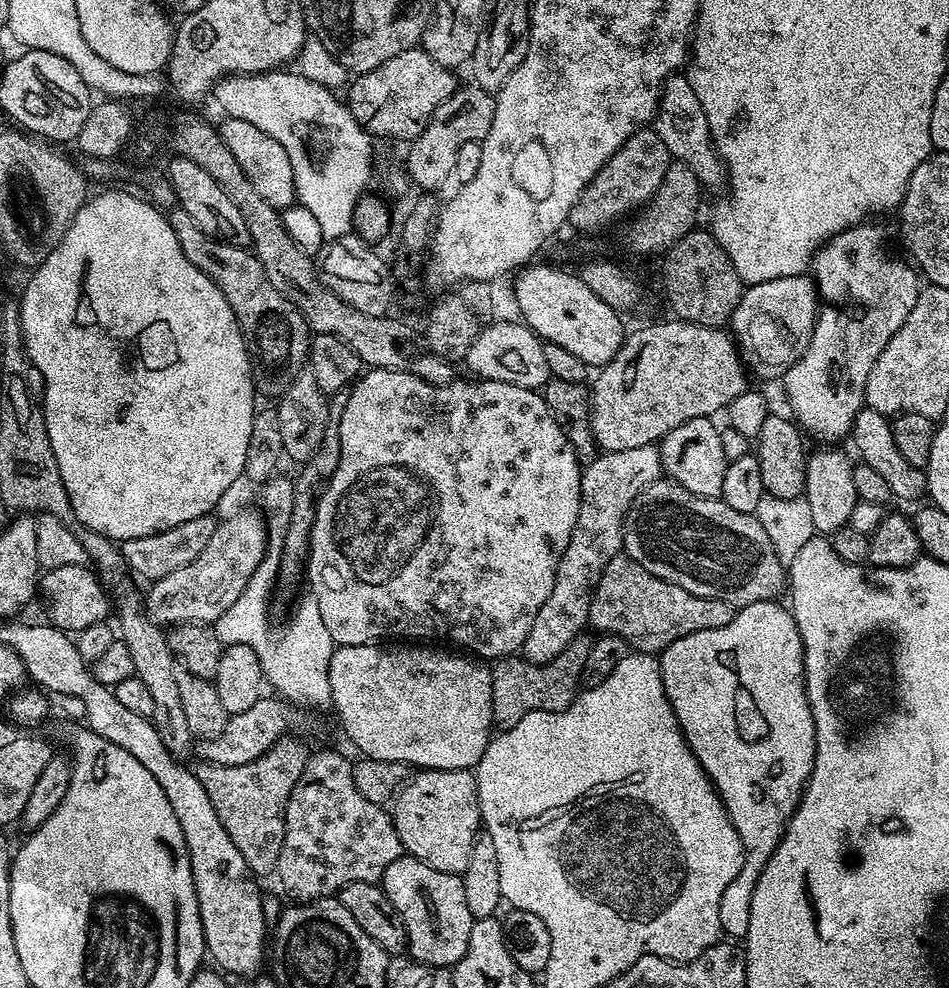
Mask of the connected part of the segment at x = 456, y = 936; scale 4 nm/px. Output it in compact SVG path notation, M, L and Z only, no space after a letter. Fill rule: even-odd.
M402 854L384 868L382 887L388 901L402 918L408 935L406 952L412 955L409 957L415 963L451 969L464 957L473 918L470 906L466 906L466 893L457 873L434 870L434 866Z

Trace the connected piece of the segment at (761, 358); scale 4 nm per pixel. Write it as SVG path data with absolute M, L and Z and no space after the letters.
M807 275L774 278L761 284L745 287L737 308L732 314L730 332L742 357L743 363L750 369L751 375L760 380L772 380L783 377L790 365L800 359L812 337L818 311L818 289Z

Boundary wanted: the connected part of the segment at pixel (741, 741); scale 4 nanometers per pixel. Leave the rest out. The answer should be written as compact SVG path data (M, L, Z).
M776 600L754 602L750 606L739 609L733 615L732 620L726 622L726 626L718 626L718 630L698 630L698 634L686 634L686 638L678 638L674 642L670 642L670 646L666 646L664 651L659 653L658 659L662 674L662 686L666 690L666 698L670 702L670 706L678 718L680 729L684 732L690 750L700 759L704 773L712 779L716 793L720 795L721 802L726 806L726 810L730 814L730 822L734 822L734 828L738 830L738 838L744 847L742 870L734 878L734 882L730 882L730 886L726 886L726 891L722 893L722 899L718 901L718 918L722 922L723 935L733 941L740 942L747 937L750 930L750 902L754 898L754 886L758 886L758 878L762 874L766 862L770 862L770 858L784 834L784 827L788 825L789 818L794 814L796 807L800 805L800 795L804 793L810 774L814 770L816 727L804 685L804 647L800 641L798 626L794 622L791 611L785 605L783 608L780 602Z

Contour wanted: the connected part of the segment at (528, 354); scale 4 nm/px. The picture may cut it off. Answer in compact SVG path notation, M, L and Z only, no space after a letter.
M500 320L488 325L474 338L474 346L470 346L466 367L473 377L481 380L497 380L510 382L523 388L543 389L544 383L550 379L544 353L545 341L541 340L527 324L512 320Z

